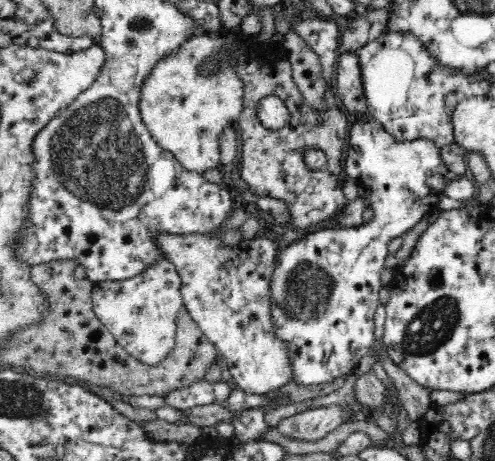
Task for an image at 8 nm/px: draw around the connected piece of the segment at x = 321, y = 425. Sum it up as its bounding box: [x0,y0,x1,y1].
[277,405,350,442]

